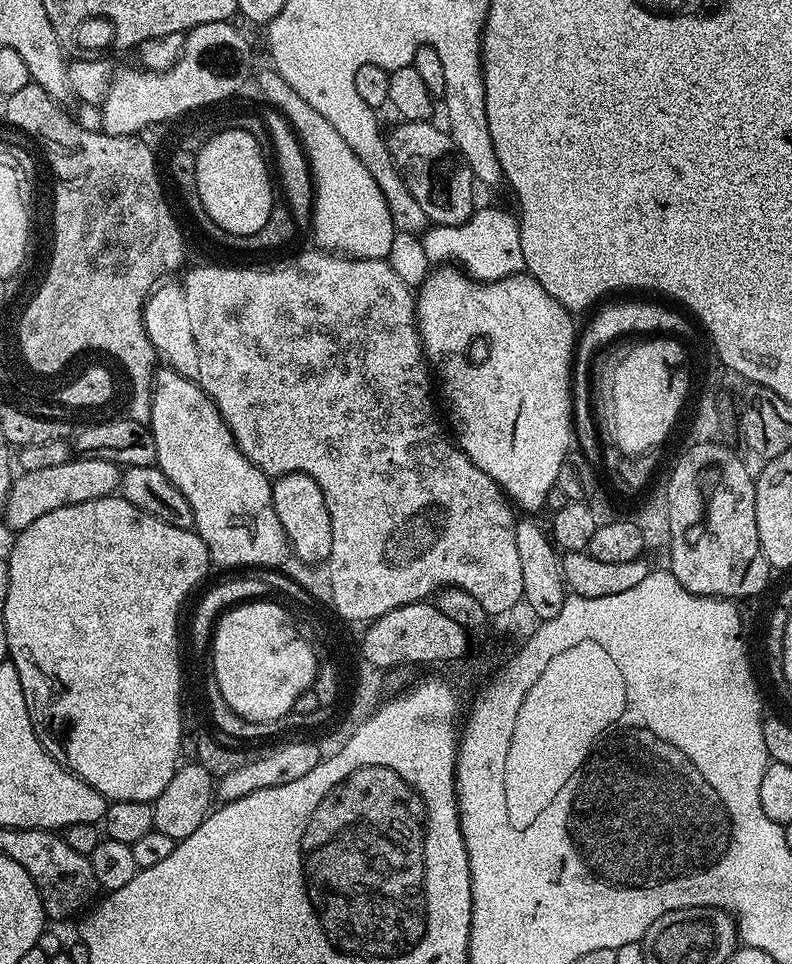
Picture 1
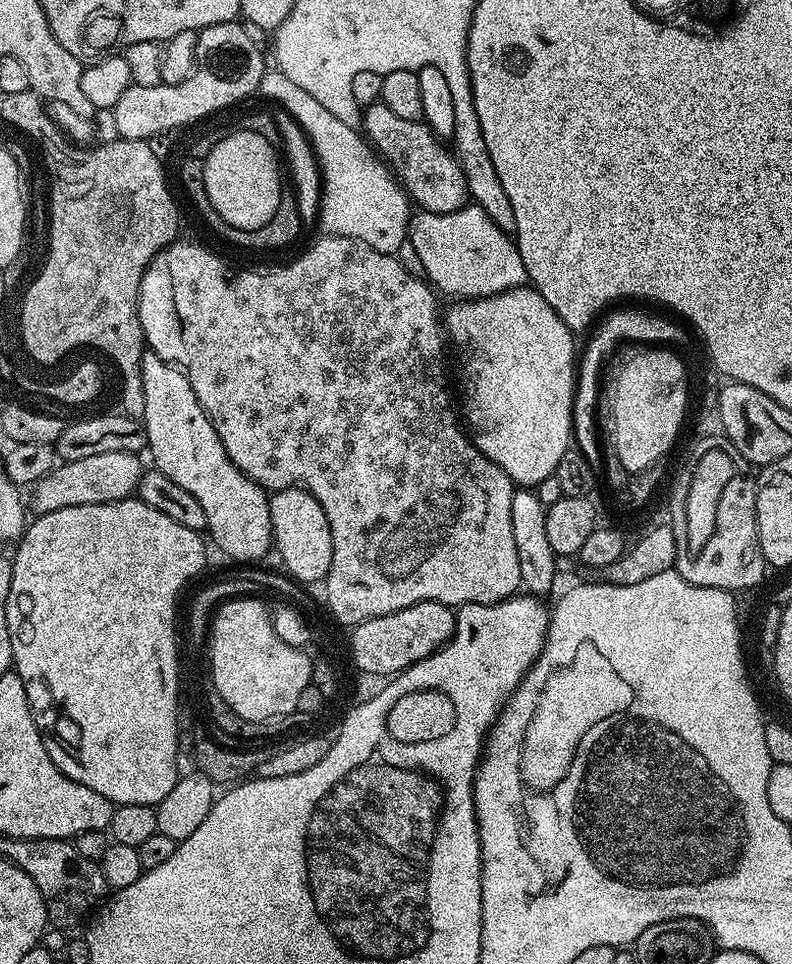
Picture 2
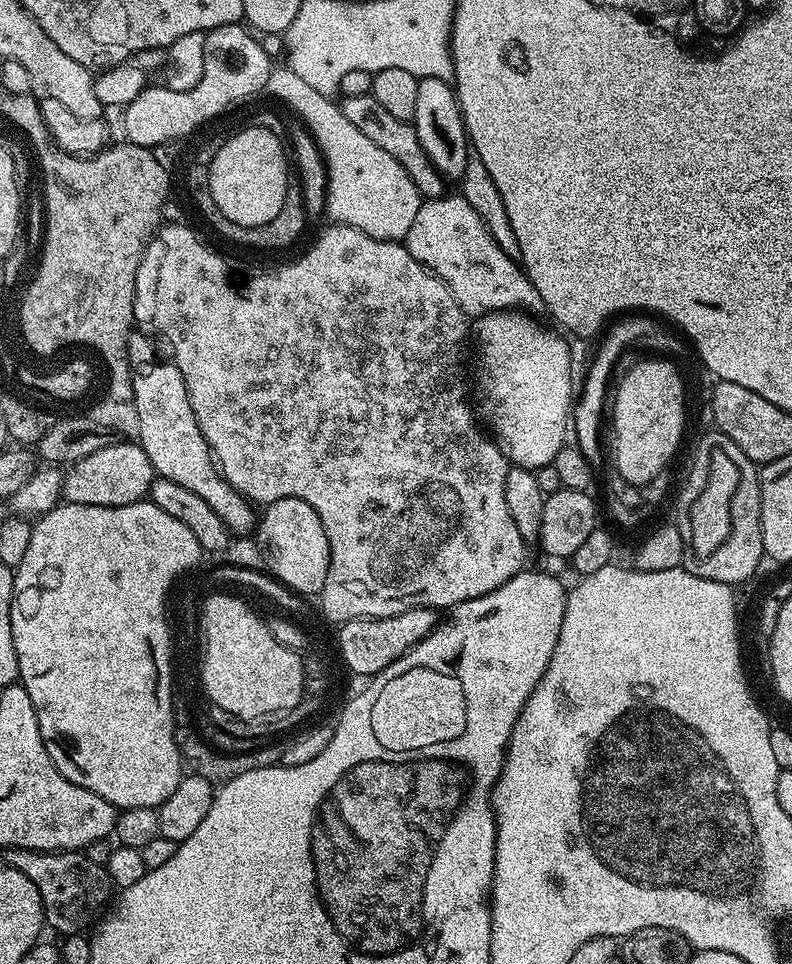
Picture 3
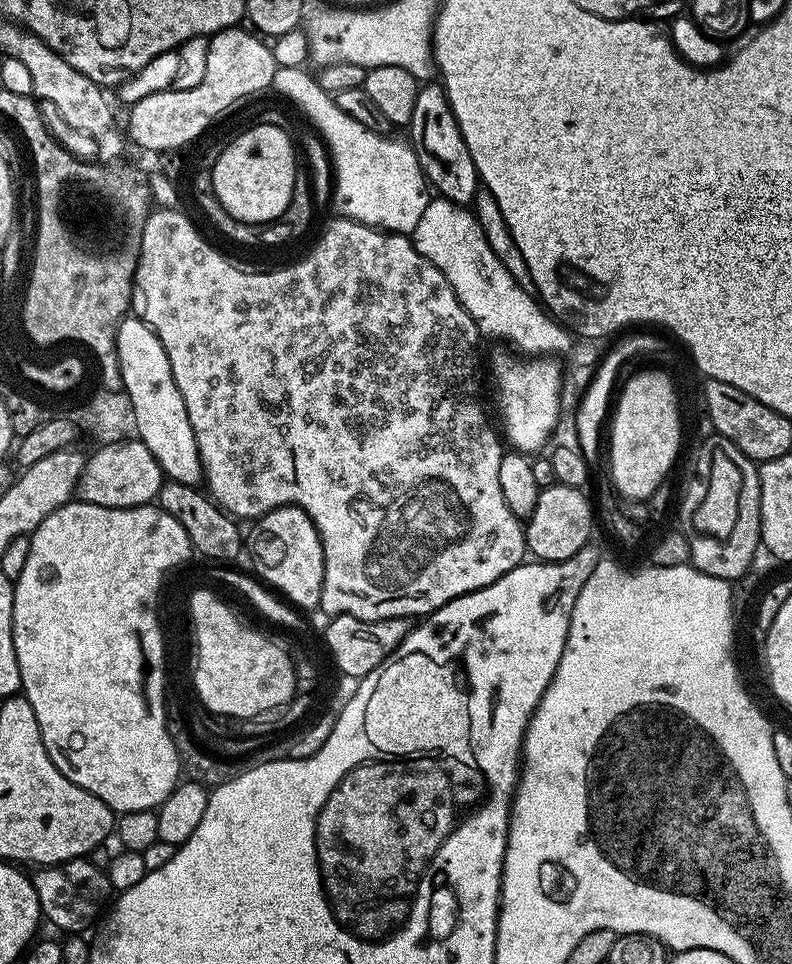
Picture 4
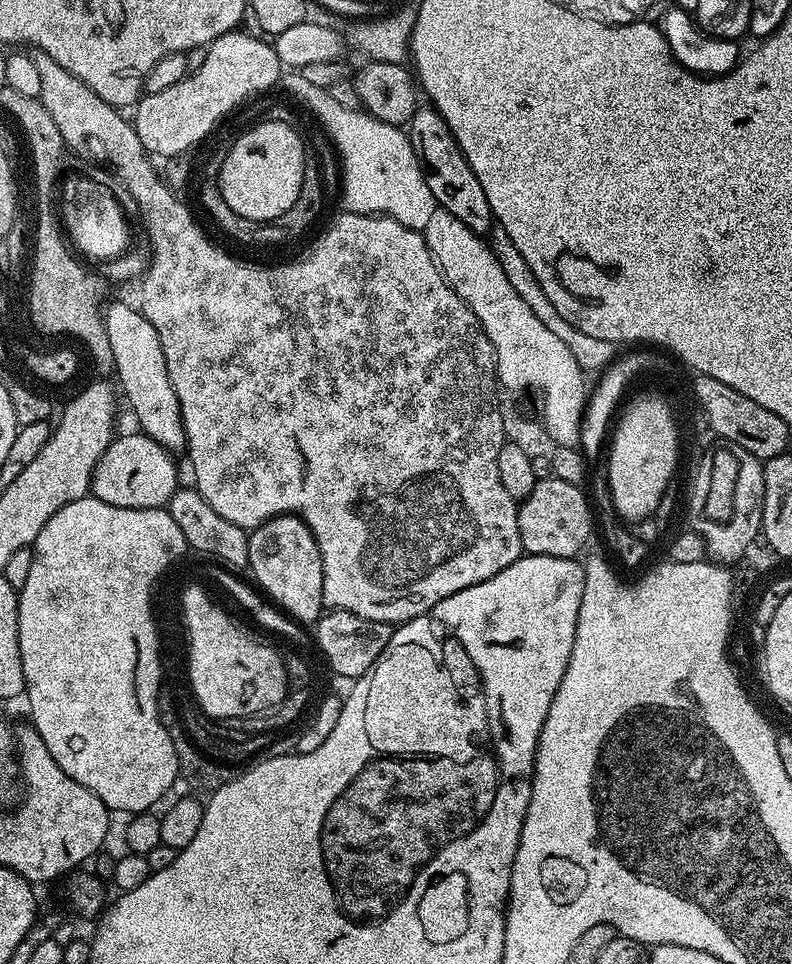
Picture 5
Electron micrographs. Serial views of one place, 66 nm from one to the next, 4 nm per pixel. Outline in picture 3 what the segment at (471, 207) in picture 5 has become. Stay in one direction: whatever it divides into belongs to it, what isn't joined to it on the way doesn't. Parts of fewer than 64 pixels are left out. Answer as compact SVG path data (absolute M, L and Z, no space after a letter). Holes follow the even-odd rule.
M421 76L418 79L418 99L411 120L412 129L418 134L418 142L430 158L430 162L444 177L445 181L459 181L470 161L468 131L456 101L455 87L447 80Z

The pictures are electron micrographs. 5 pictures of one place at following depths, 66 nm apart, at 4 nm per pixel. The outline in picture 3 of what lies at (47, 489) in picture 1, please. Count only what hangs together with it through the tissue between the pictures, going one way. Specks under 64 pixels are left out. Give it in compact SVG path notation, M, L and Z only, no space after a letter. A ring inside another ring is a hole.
M113 442L96 450L94 454L87 454L87 456L82 457L80 461L73 463L71 467L67 469L66 475L64 477L64 487L62 489L62 496L67 503L70 504L85 504L86 506L126 506L127 504L133 504L139 500L145 499L151 493L152 482L154 479L154 473L152 470L152 463L150 458L146 458L146 450L140 447L139 443L136 442L120 442L124 444L119 444L119 442Z

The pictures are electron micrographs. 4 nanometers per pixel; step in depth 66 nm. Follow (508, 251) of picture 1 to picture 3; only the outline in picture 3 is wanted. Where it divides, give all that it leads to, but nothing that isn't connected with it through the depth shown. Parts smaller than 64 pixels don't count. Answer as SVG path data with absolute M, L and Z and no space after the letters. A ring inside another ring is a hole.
M445 194L439 198L425 199L402 243L410 250L410 254L414 254L414 258L418 258L418 262L422 262L422 266L429 268L446 285L450 294L454 294L460 309L469 317L479 318L488 312L532 310L528 308L541 307L540 295L530 282L528 273L517 261L506 256L505 251L491 237L482 218L475 213L474 207L460 194Z

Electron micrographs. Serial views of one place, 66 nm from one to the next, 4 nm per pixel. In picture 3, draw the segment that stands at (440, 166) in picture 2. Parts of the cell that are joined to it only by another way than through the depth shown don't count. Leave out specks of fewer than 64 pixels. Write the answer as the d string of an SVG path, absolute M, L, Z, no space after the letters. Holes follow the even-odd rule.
M371 94L343 97L338 105L347 121L358 126L358 129L362 130L363 134L366 134L375 145L382 147L387 154L392 154L401 163L422 197L439 198L445 195L446 181L437 168L432 165L430 158L426 158L426 154L418 142L418 134L412 129L409 121L394 118L394 114L387 112Z

